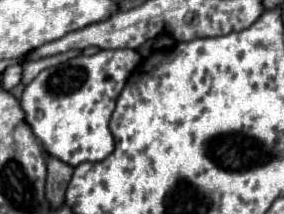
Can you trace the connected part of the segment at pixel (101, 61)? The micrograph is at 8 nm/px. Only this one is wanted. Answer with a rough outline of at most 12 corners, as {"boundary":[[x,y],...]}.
{"boundary":[[136,50],[42,70],[20,106],[44,152],[76,168],[108,128]]}

